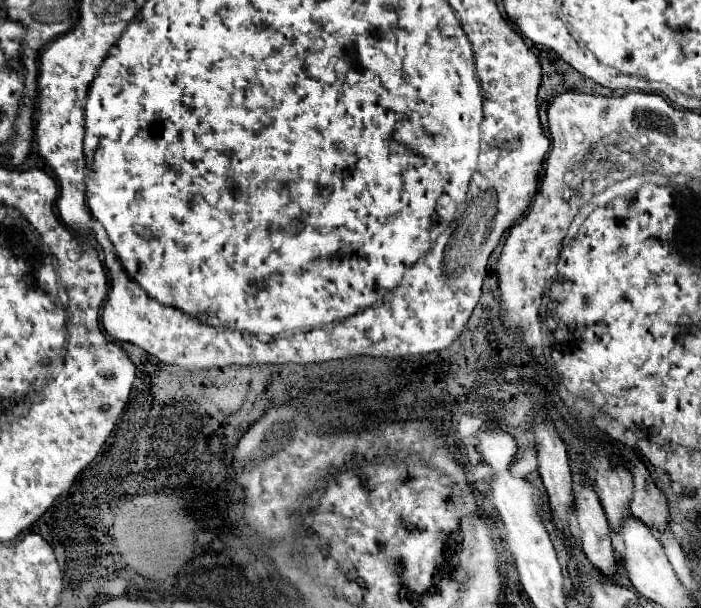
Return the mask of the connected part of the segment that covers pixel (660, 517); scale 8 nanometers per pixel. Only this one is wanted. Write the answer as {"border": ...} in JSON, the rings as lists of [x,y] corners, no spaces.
{"border":[[[641,464],[633,468],[635,480],[635,498],[631,502],[631,516],[643,520],[643,524],[651,526],[657,532],[665,532],[669,522],[669,508],[665,494],[653,484],[649,470]]]}

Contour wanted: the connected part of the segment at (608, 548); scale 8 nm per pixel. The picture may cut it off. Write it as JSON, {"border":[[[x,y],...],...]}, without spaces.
{"border":[[[589,484],[575,488],[575,516],[581,528],[581,548],[593,568],[597,568],[605,578],[617,572],[617,560],[613,556],[611,532],[603,512],[603,506]]]}

